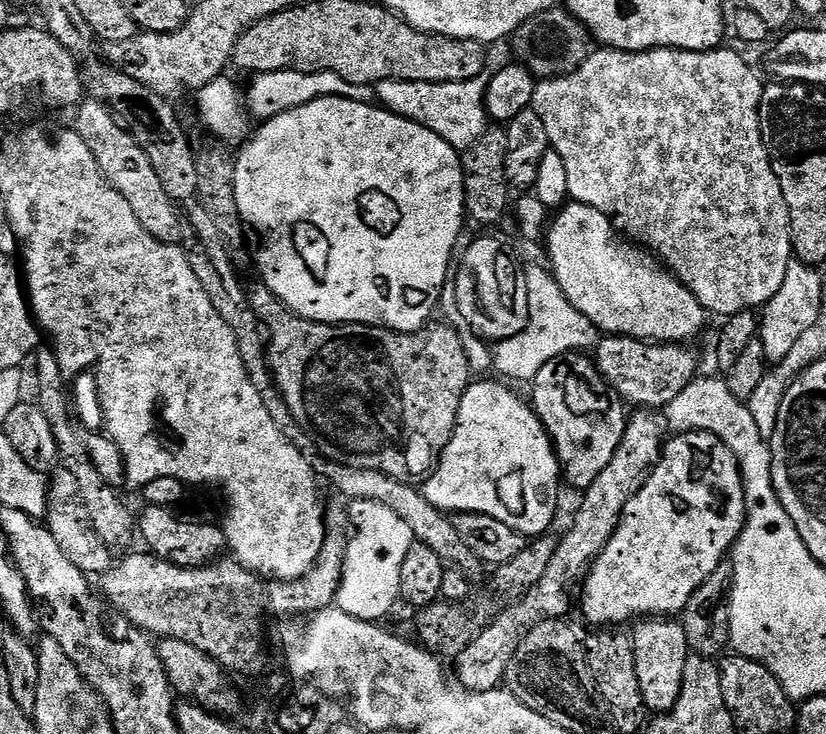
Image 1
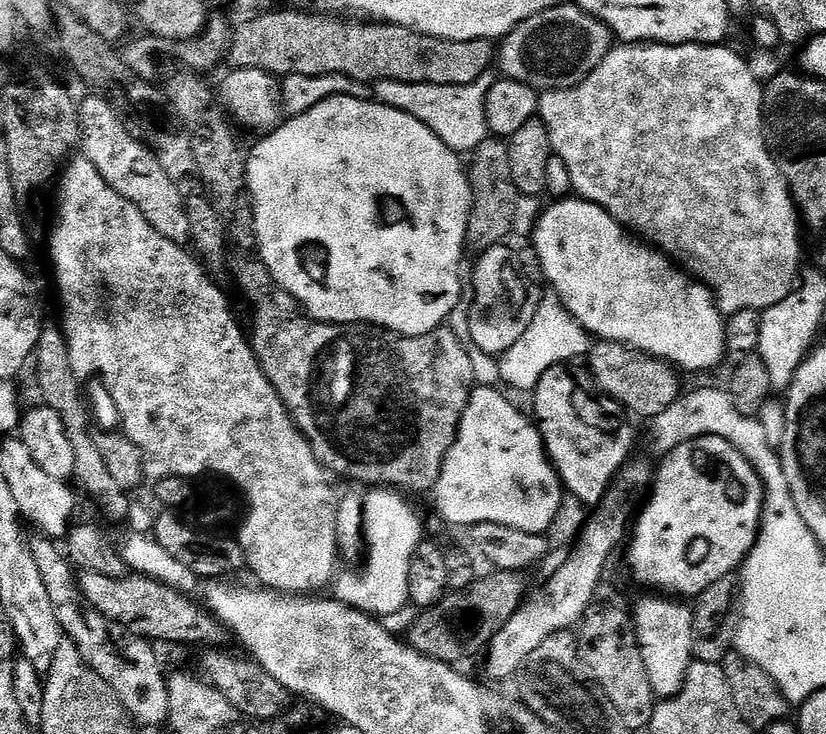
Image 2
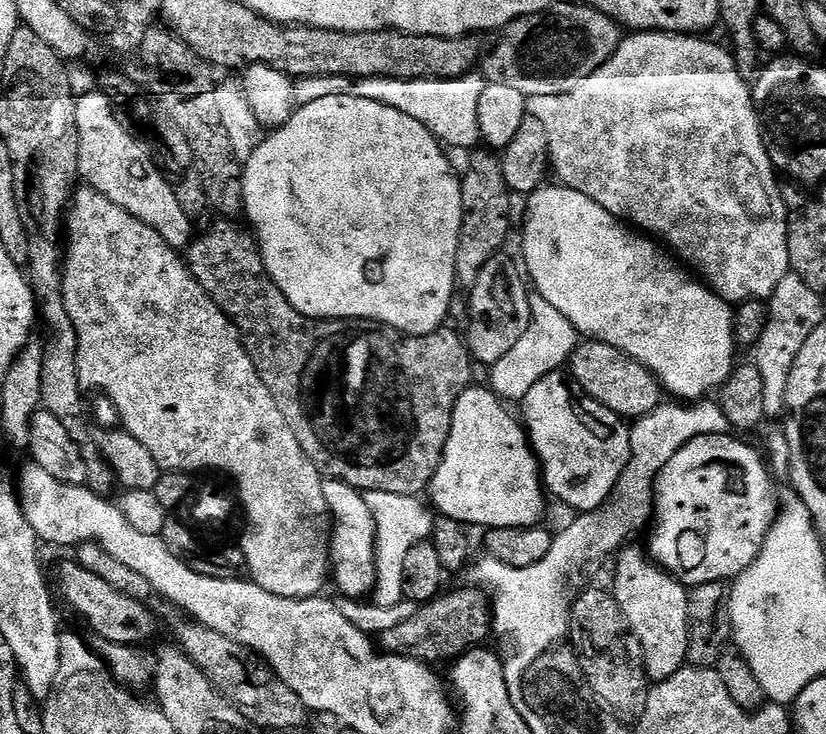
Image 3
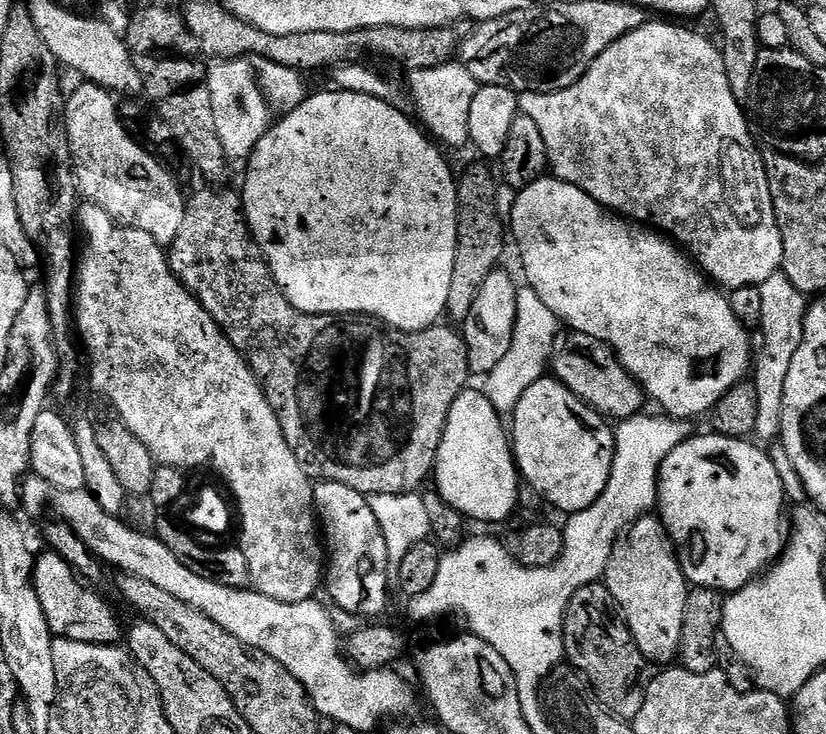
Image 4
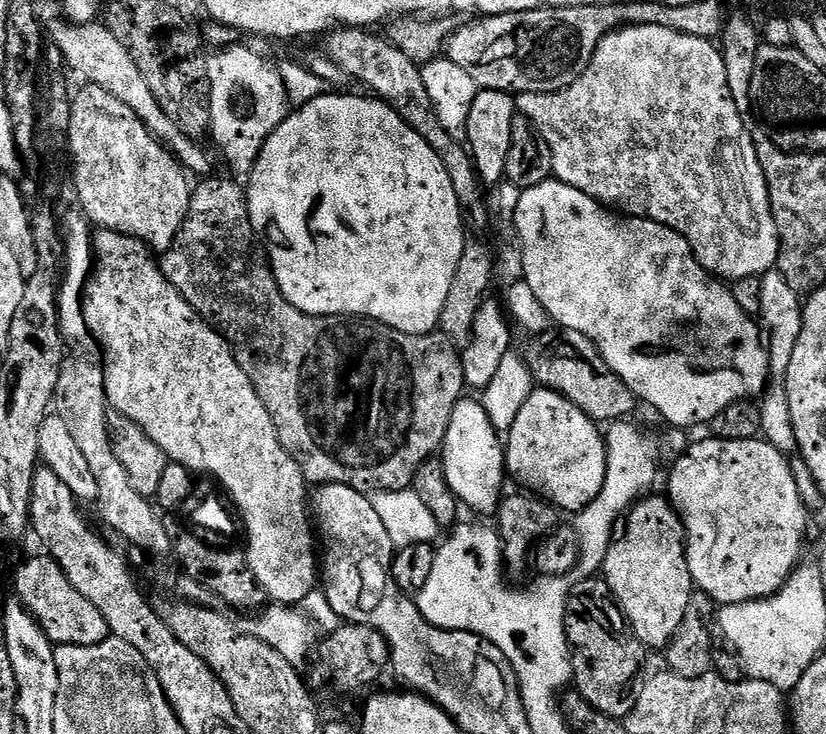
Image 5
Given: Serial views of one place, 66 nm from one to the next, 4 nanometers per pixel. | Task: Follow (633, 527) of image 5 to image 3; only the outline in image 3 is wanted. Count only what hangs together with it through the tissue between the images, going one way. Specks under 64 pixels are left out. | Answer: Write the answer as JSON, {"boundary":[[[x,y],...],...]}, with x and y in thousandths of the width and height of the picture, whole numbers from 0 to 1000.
{"boundary":[[[760,744],[745,759],[746,792],[738,797],[738,805],[746,813],[746,827],[765,854],[780,887],[780,910],[786,928],[810,926],[821,913],[829,909],[833,899],[833,808],[834,802],[824,796],[811,779],[805,779],[783,751]]]}

